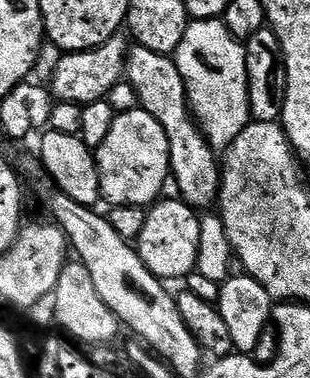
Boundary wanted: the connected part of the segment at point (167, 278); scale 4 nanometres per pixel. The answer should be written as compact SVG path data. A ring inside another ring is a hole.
M160 199L147 210L146 227L138 242L138 252L142 263L154 276L165 283L173 283L181 277L187 278L195 270L198 259L198 235L200 234L200 217L197 210L183 199L164 201Z

